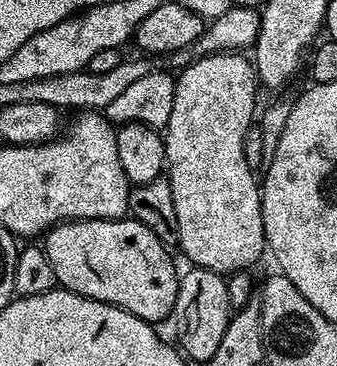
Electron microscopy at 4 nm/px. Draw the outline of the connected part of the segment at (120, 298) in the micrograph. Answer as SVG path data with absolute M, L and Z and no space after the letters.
M80 218L77 222L61 222L43 235L42 245L46 260L50 260L50 268L54 268L54 276L63 289L117 306L153 324L160 324L163 318L171 319L178 300L180 274L168 255L169 247L136 218Z

